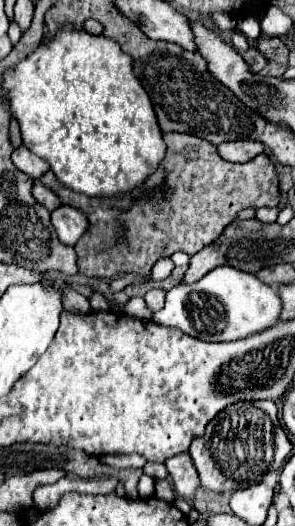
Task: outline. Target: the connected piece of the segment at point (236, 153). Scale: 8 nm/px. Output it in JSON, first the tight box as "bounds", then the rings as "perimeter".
{"bounds":[218,141,264,163],"perimeter":[[[230,141],[230,143],[218,145],[218,153],[232,163],[246,163],[262,151],[264,151],[264,145],[256,141]]]}

